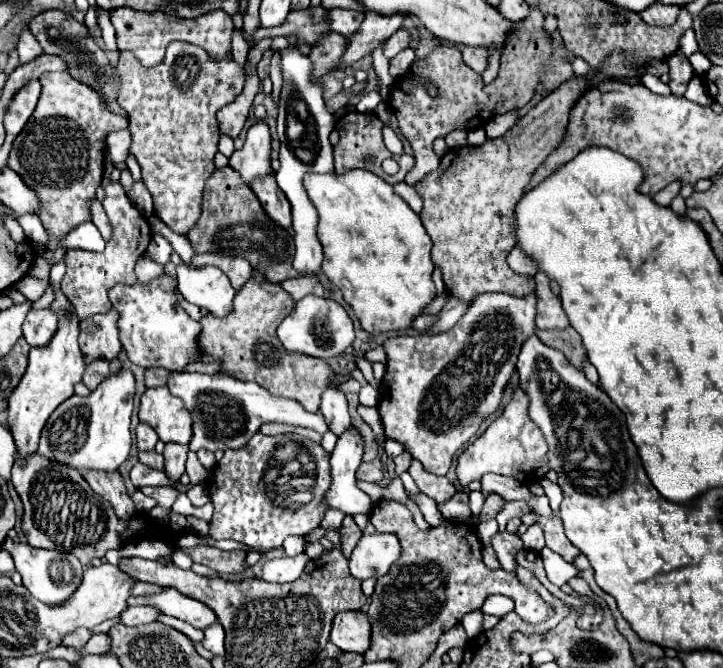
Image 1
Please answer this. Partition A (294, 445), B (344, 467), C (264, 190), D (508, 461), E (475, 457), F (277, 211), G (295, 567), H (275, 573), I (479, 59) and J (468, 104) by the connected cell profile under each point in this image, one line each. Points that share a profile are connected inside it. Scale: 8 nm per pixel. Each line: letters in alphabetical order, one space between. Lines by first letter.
A
B
C F
D E
G H
I
J

